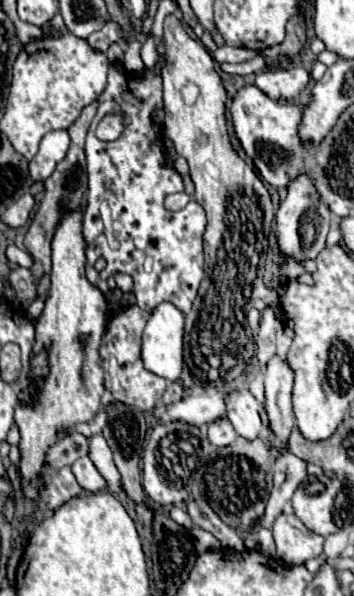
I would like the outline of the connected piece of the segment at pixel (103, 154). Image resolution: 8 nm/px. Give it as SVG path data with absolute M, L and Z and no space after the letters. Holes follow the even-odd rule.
M163 42L157 44L157 64L153 70L145 70L141 76L129 74L123 68L111 64L109 66L109 78L107 78L107 88L103 90L103 94L99 96L99 108L97 114L91 122L89 134L87 134L87 142L85 142L85 154L87 154L87 176L89 176L89 192L87 192L87 208L83 212L83 238L85 238L85 256L87 256L87 264L85 264L85 274L87 280L97 286L101 292L113 290L115 288L115 274L123 272L129 274L135 280L135 296L137 296L137 306L141 310L153 312L159 304L163 302L171 302L173 306L177 306L183 314L189 314L191 304L197 296L199 284L203 280L203 232L207 226L205 220L205 210L191 200L189 202L189 216L173 216L165 206L163 200L167 194L173 192L181 192L183 190L183 182L181 176L177 174L177 170L171 170L165 166L165 156L163 156L163 138L161 132L155 128L153 122L153 112L163 108L163 98L161 98L161 90L163 90L163 82L161 82L161 70L165 68L165 58L163 58ZM119 110L125 118L127 118L127 130L123 132L123 138L115 140L115 142L101 142L95 136L95 128L101 122L101 118L105 114L111 114ZM101 202L109 202L111 204L111 220L113 220L113 240L117 242L117 246L109 244L107 236L105 236L105 228L103 228L103 220L99 216L99 206ZM103 256L107 260L107 266L103 272L97 272L93 268L95 260Z

